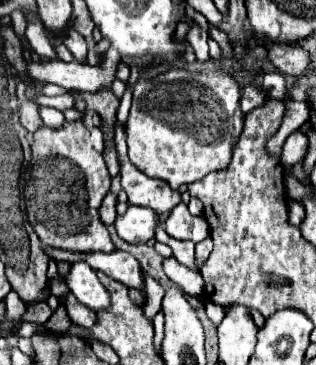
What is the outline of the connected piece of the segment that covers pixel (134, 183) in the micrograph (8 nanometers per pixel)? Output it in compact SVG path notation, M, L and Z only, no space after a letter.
M123 126L115 127L115 146L120 162L122 190L128 194L128 202L136 206L152 208L154 212L170 212L180 202L180 192L172 190L164 180L154 180L142 174L128 160L126 132Z

